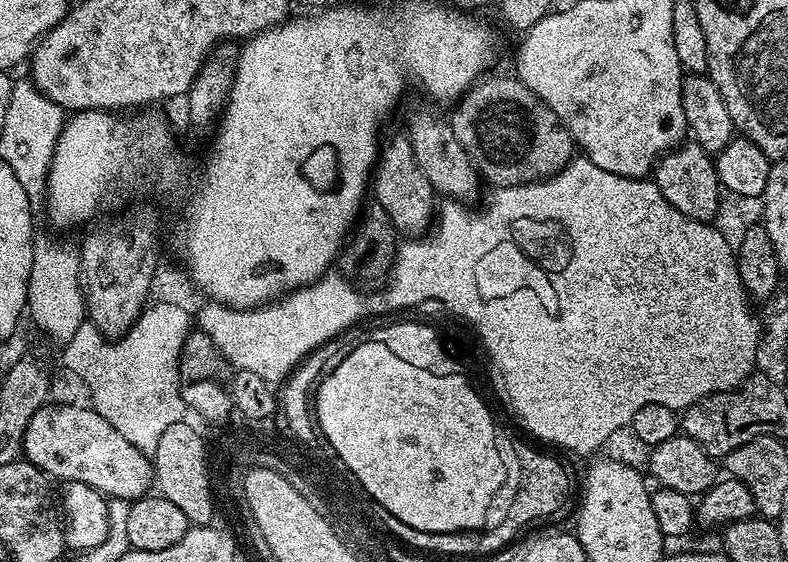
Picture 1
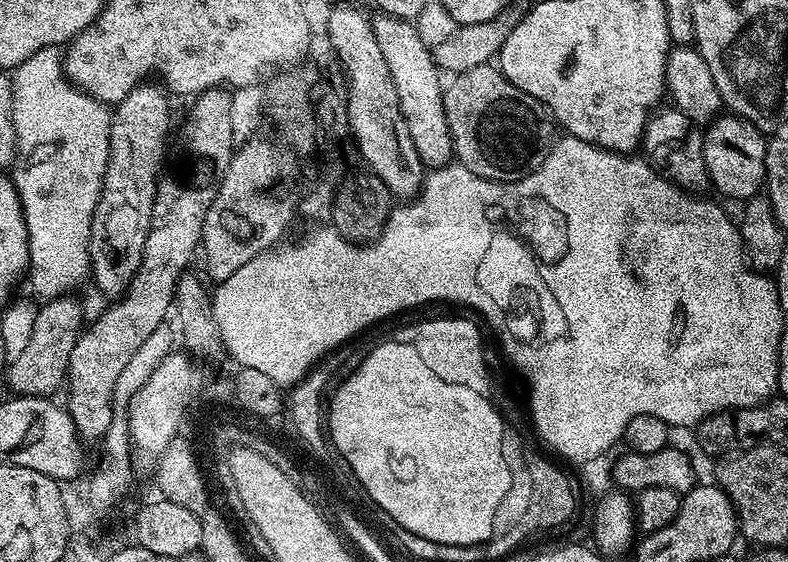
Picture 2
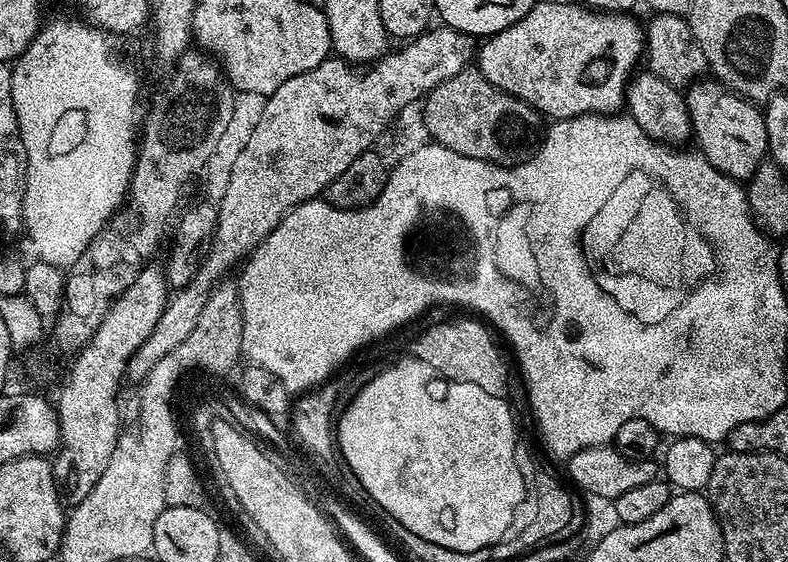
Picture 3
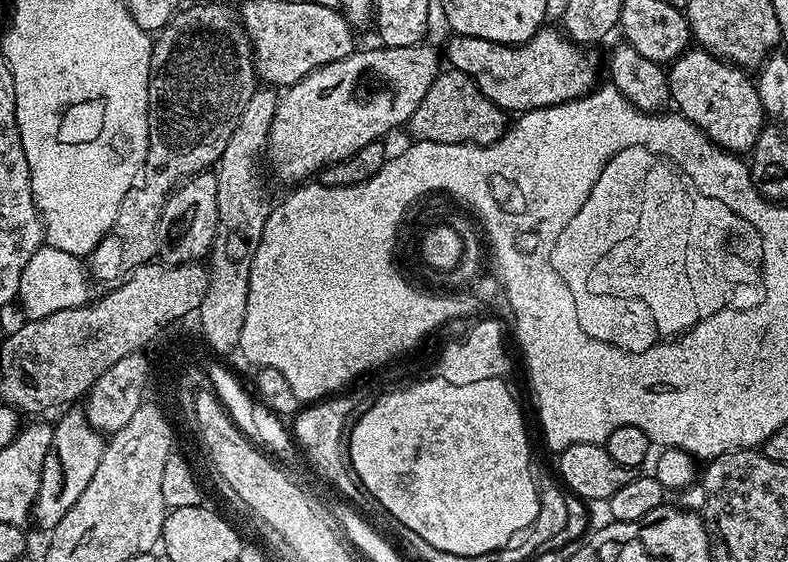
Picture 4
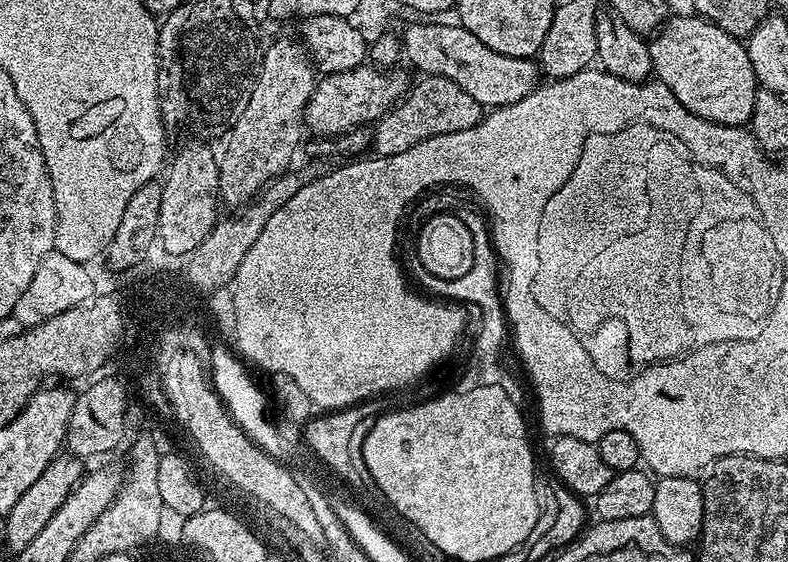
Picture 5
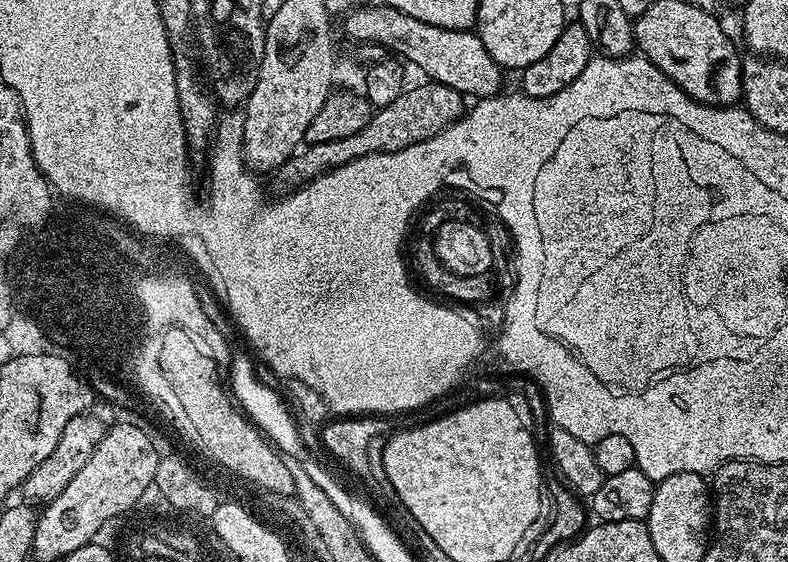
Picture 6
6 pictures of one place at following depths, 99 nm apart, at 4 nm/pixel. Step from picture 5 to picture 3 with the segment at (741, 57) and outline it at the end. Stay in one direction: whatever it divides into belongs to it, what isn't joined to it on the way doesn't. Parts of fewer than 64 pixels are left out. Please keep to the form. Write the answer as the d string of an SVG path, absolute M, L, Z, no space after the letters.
M701 78L686 88L695 147L714 166L731 178L747 182L768 155L764 113L753 101L725 88L712 78Z

